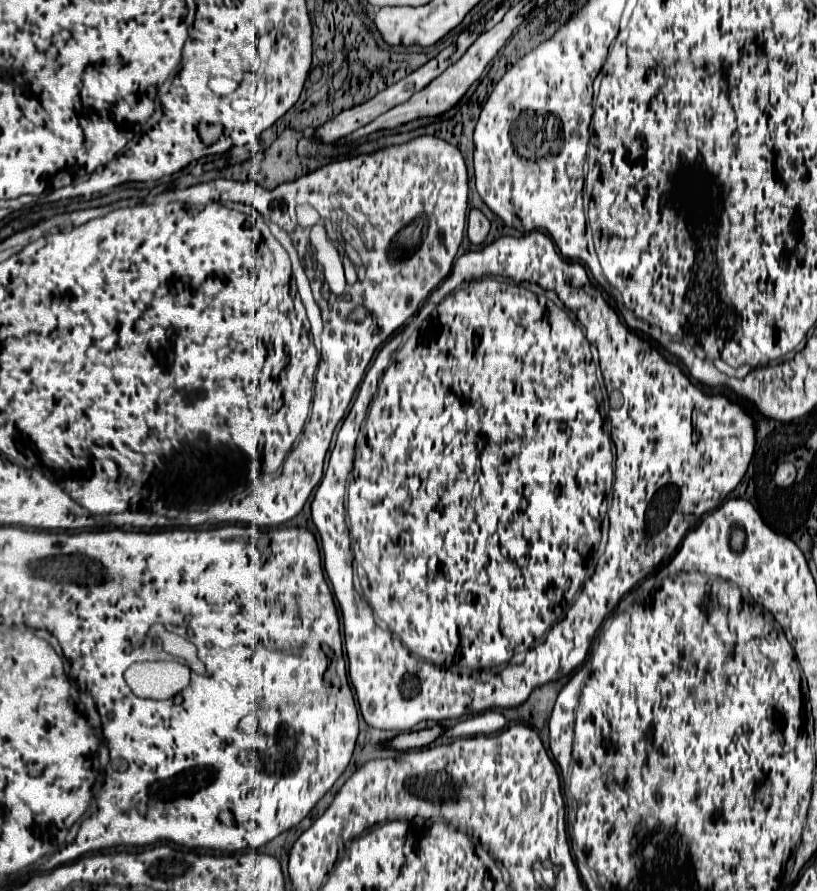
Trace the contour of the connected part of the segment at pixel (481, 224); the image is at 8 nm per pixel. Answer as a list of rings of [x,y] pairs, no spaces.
[[[472,208],[470,214],[468,214],[468,238],[470,238],[470,242],[472,244],[482,244],[486,240],[488,232],[490,232],[488,218],[480,210]]]

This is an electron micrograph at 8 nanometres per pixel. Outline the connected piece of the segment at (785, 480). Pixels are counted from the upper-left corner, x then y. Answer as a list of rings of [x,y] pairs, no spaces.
[[[782,462],[782,466],[778,466],[778,470],[774,472],[774,482],[780,488],[790,486],[794,482],[794,478],[796,478],[796,468],[790,462]]]

